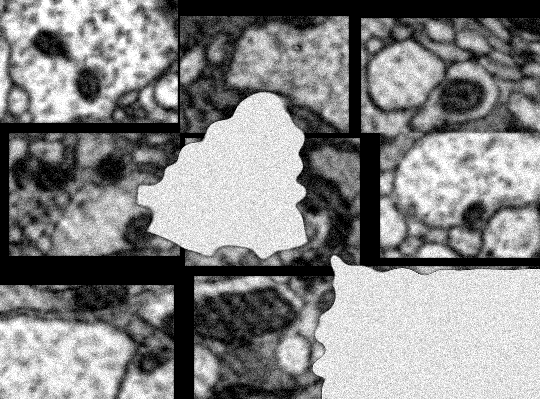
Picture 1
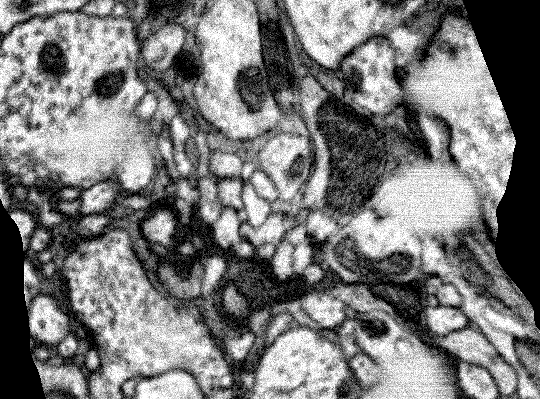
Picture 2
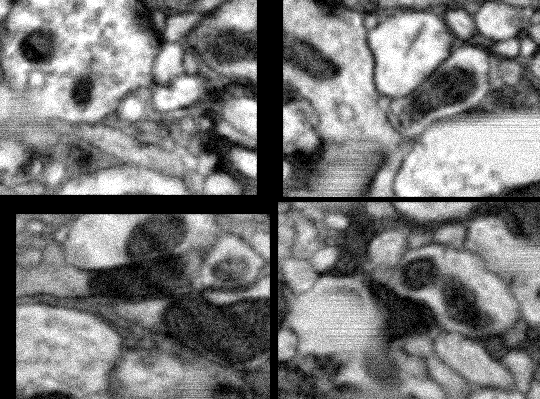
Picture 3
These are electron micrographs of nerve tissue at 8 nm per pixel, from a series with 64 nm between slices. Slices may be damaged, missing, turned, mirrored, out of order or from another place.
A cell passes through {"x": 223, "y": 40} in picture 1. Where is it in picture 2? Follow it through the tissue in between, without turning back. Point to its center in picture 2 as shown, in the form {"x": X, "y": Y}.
{"x": 90, "y": 225}

